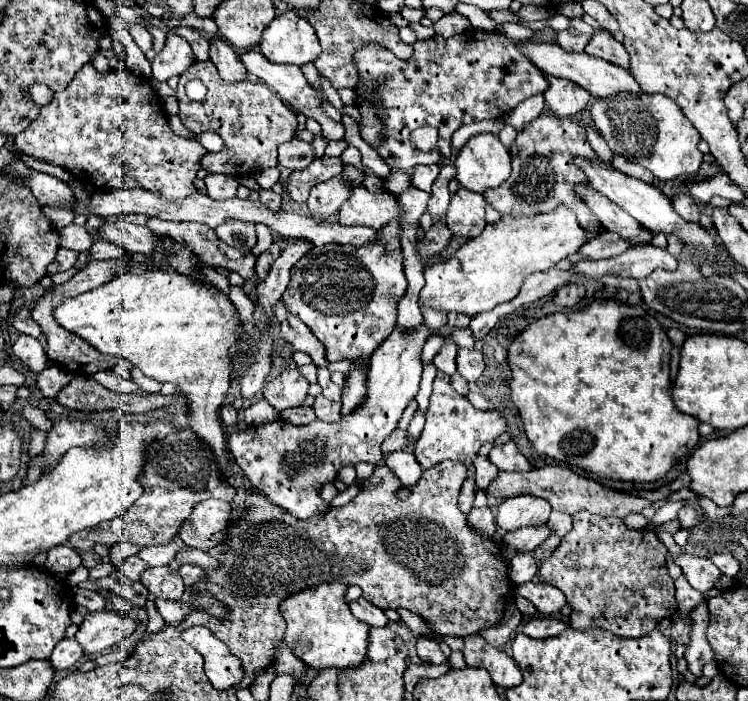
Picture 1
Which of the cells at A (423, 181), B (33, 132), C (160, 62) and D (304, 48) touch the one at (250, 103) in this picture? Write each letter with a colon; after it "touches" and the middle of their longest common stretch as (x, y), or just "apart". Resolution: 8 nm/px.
A: apart
B: touches (200, 160)
C: touches (187, 68)
D: apart

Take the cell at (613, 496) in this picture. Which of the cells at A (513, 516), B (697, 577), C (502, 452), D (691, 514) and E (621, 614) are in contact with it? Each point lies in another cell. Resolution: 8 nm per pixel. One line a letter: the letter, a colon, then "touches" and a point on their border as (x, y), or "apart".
A: touches (533, 496)
B: apart
C: touches (515, 471)
D: apart
E: touches (596, 514)

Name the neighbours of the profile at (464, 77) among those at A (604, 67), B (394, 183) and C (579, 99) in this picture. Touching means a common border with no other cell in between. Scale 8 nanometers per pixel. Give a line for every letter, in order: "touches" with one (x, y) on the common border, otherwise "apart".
A: touches (528, 60)
B: touches (402, 171)
C: touches (548, 84)

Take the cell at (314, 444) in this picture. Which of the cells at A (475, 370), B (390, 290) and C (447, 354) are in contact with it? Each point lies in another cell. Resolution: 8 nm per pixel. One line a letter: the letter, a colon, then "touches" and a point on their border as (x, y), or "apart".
A: touches (466, 348)
B: touches (365, 397)
C: touches (452, 340)

